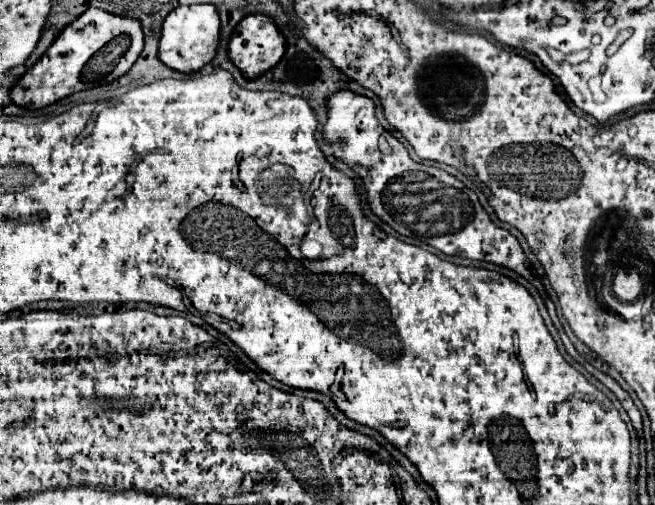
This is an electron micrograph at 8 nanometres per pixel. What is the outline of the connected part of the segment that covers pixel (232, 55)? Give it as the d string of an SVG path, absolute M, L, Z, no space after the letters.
M259 14L247 16L247 20L241 20L241 24L233 30L233 36L231 36L229 46L227 46L229 60L249 80L259 78L263 72L273 68L281 60L283 54L285 54L285 38L283 38L283 34L275 28L275 24L271 24L271 20L267 20L267 16L259 16Z

